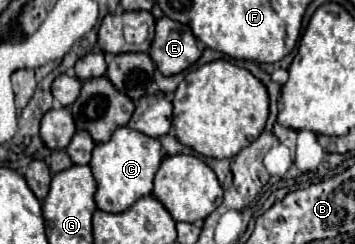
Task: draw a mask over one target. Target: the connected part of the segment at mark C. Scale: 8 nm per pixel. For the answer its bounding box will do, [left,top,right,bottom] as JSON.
[90,128,164,212]

